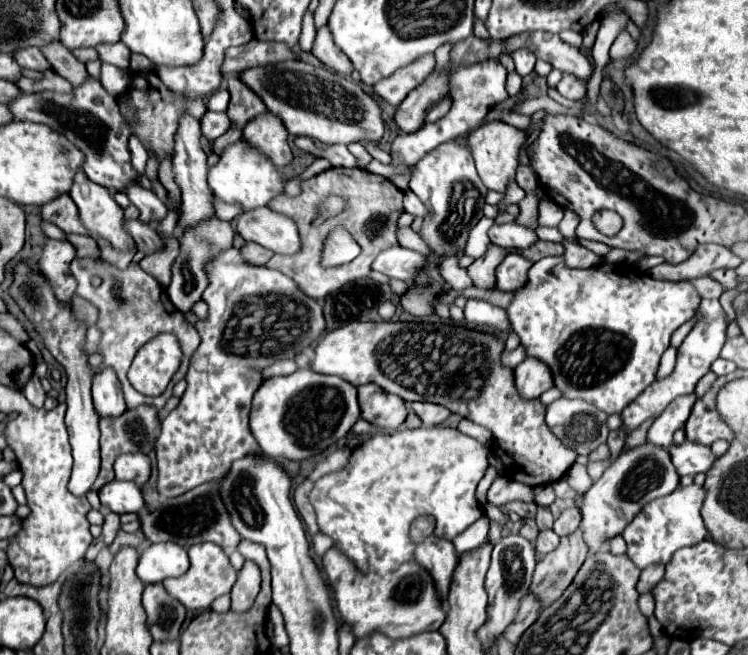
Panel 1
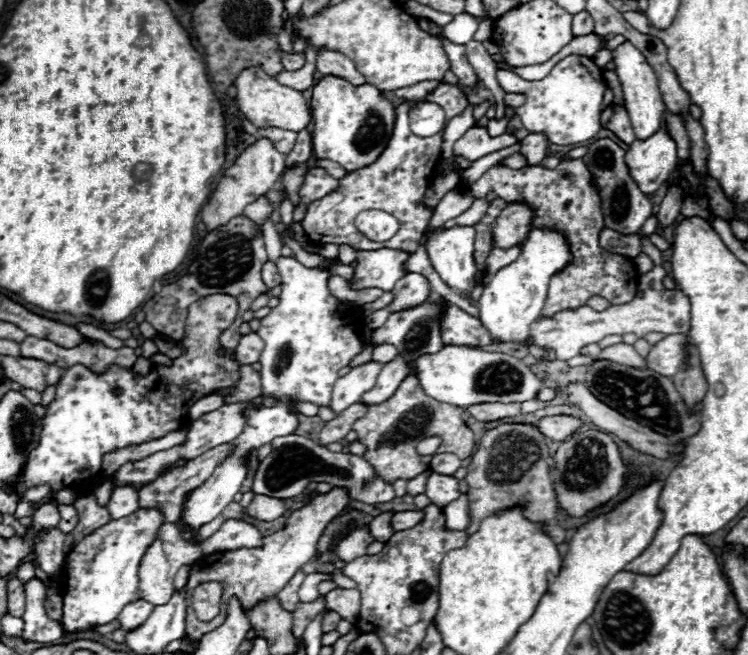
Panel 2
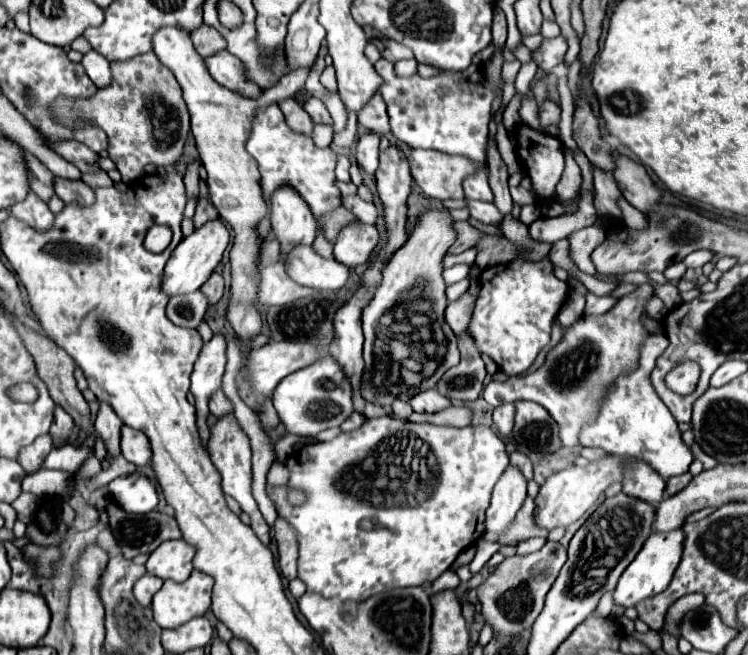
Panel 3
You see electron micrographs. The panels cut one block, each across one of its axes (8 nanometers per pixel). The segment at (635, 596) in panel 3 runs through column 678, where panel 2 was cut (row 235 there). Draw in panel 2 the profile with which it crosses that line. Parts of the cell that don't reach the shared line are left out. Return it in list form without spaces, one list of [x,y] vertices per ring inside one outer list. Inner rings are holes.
[[[532,230],[522,246],[520,256],[512,264],[500,268],[484,284],[484,292],[478,300],[478,320],[490,332],[490,338],[496,344],[524,342],[528,338],[532,322],[536,322],[536,318],[542,312],[550,276],[560,272],[570,260],[572,254],[560,232]]]

